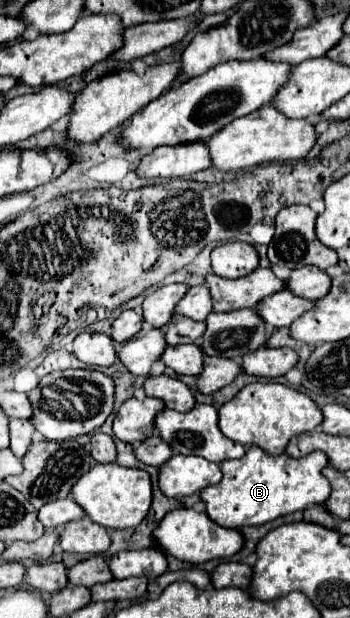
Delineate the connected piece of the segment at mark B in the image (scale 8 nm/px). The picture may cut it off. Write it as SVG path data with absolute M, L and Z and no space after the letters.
M251 445L241 459L229 459L221 463L221 483L203 489L201 499L207 503L207 515L221 527L241 529L245 525L263 525L281 515L325 503L331 487L321 471L327 465L329 459L321 451L313 451L295 459L287 457L287 453L273 457L263 449L257 449L257 445Z

